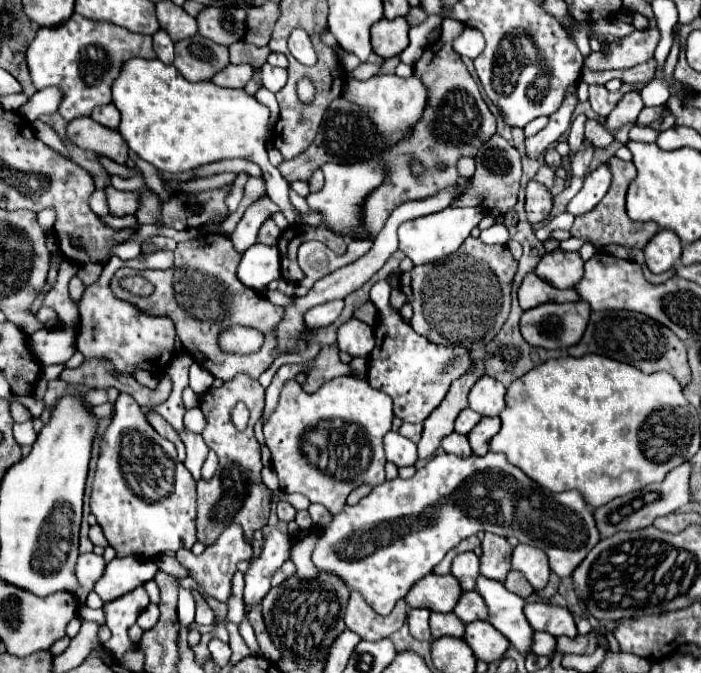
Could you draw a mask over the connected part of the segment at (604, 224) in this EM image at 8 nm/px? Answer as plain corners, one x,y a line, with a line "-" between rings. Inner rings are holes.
611,156
607,162
611,174
613,174
613,182
609,192
605,194
605,198
587,214
581,214
575,218
575,224
571,228
571,236
577,238
587,238
591,244
595,246
609,246
609,244
621,244
625,248
643,248
659,230
655,222
647,222
647,224
635,224
627,212
625,212
625,194
627,194
627,186
629,182
635,178
637,170
633,162
625,162
619,160
617,156

